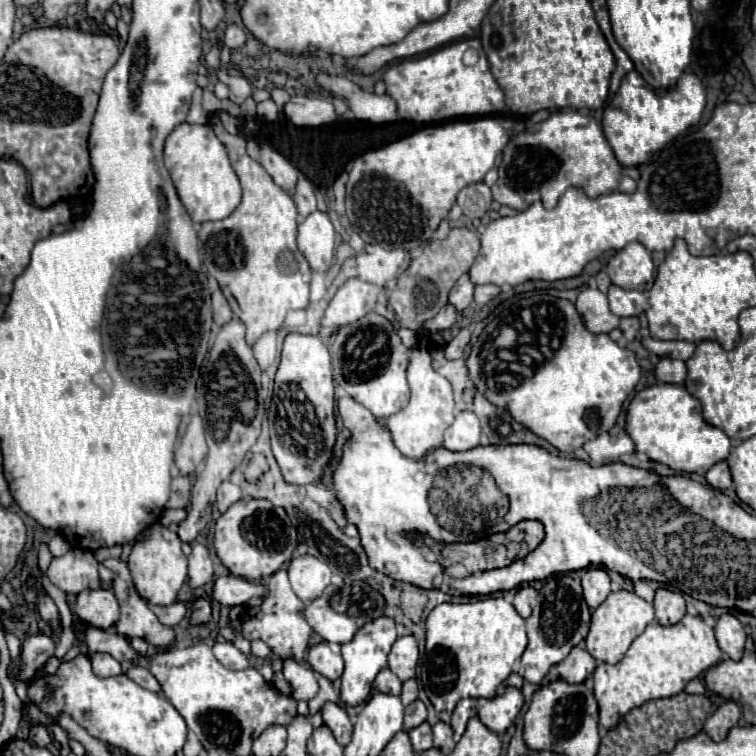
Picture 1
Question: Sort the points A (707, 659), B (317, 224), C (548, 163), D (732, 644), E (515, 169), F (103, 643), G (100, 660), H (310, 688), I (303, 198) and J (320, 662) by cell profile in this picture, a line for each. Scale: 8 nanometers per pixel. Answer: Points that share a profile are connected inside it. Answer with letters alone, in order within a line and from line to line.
A
B
C E
D
F
G
H
I
J

